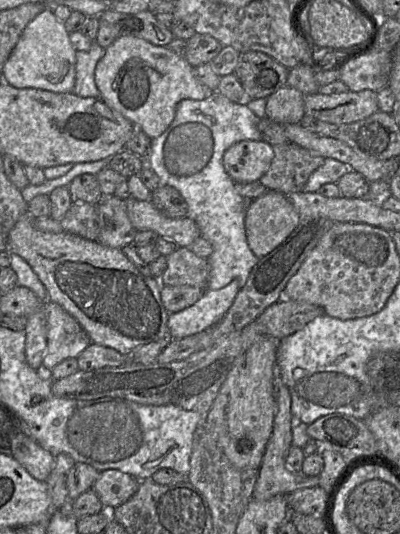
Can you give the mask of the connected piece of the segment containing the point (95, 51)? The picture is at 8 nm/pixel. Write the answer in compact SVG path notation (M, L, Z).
M94 42L88 51L76 52L76 82L72 91L74 95L83 98L100 98L95 83L95 69L104 54L105 49Z

